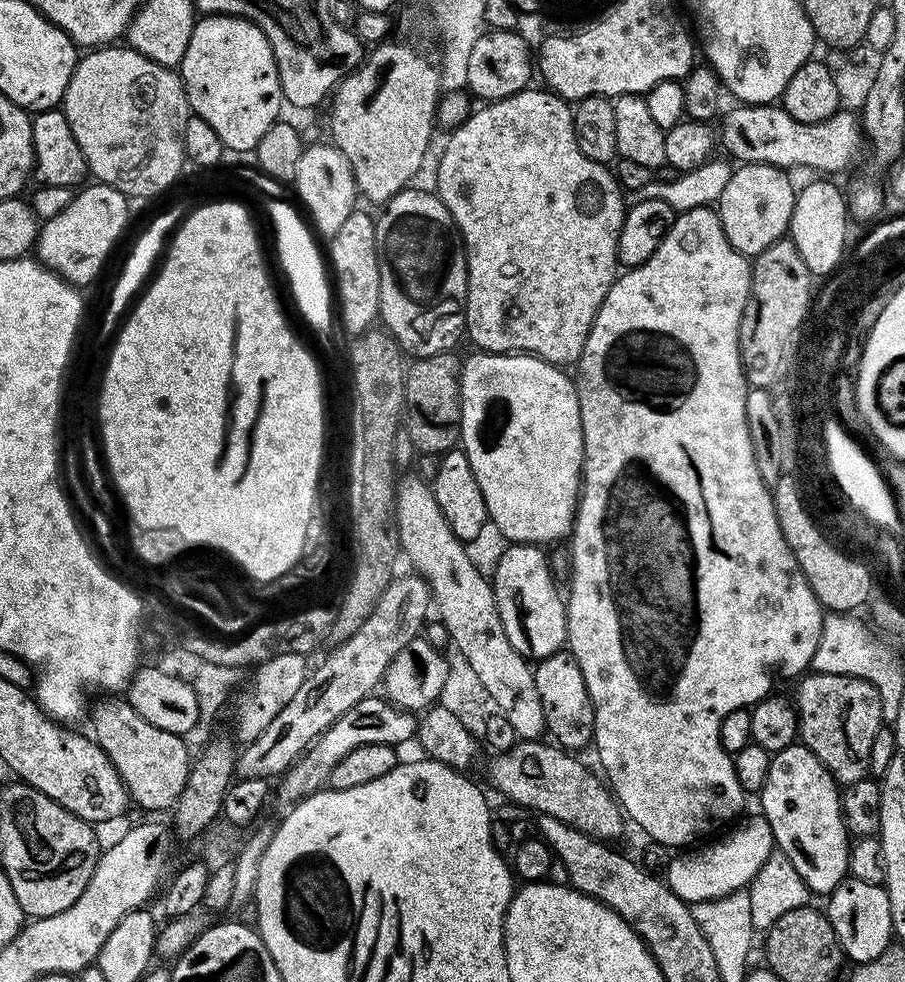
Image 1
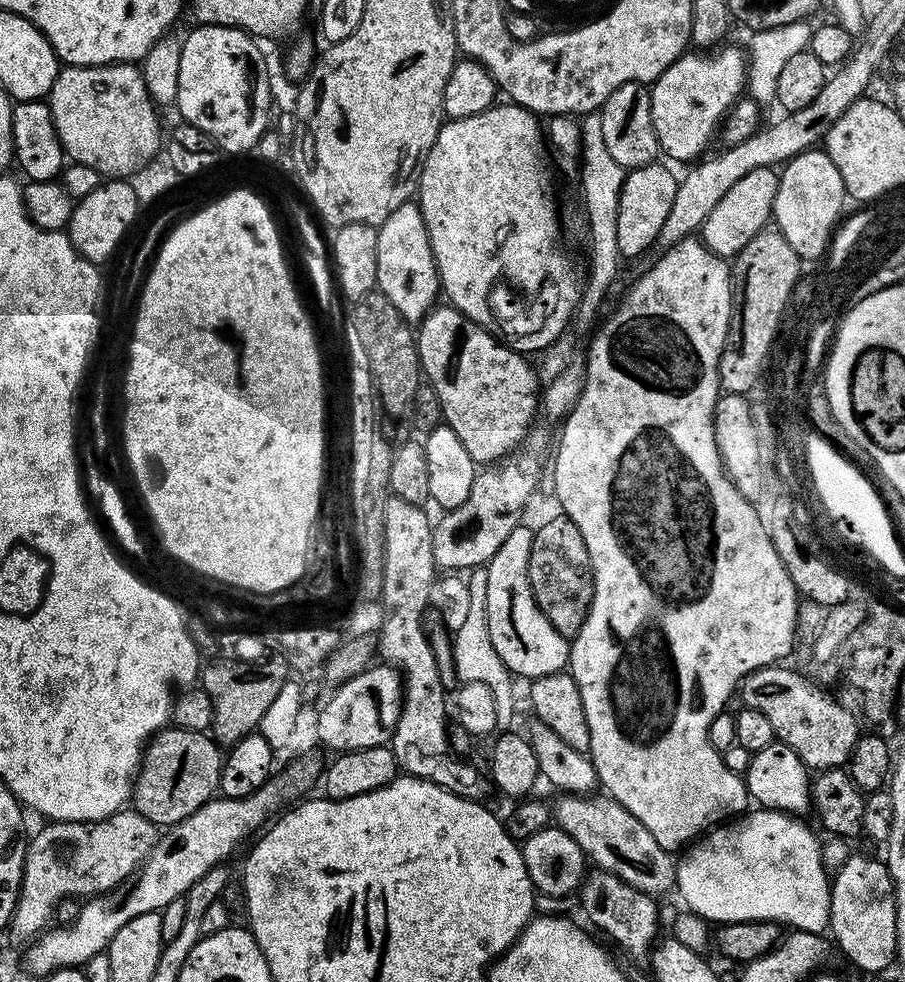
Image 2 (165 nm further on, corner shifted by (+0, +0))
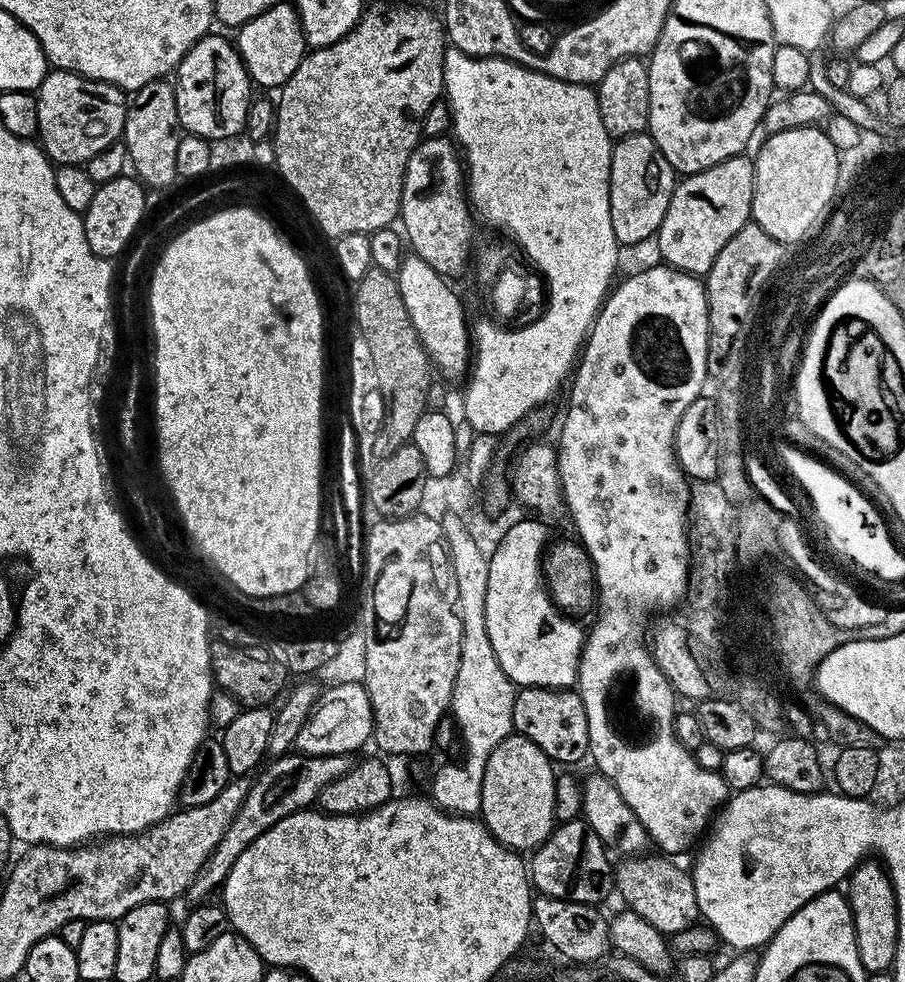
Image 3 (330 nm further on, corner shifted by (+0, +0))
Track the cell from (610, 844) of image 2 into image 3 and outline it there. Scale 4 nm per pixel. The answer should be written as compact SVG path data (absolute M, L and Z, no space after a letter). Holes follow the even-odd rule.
M637 854L624 856L621 864L617 863L614 868L614 888L625 900L627 911L637 912L650 926L668 936L673 936L695 925L700 915L700 907L697 902L697 894L694 892L694 884L691 873L680 868L670 861L667 855Z

